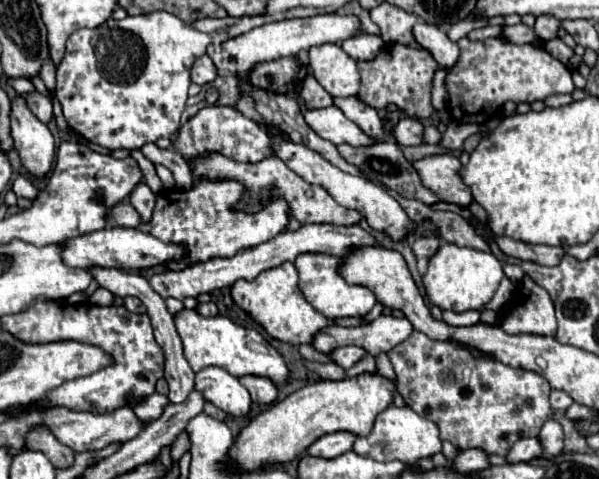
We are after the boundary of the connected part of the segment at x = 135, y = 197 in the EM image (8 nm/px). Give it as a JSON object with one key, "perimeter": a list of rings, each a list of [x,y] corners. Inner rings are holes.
{"perimeter":[[[144,183],[136,185],[134,193],[130,195],[130,203],[138,211],[142,223],[148,223],[152,219],[152,209],[154,209],[154,203],[156,203],[156,195],[148,189],[148,185],[144,185]]]}

